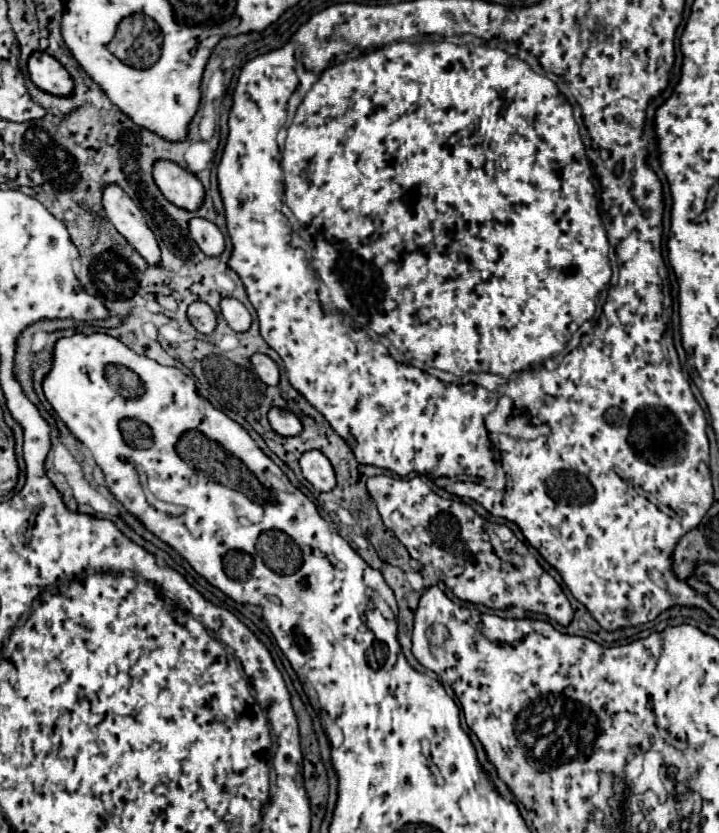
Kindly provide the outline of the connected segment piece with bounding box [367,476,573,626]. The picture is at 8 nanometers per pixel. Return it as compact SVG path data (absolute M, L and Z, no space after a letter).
M373 476L367 480L367 490L377 504L383 524L387 524L387 528L395 532L395 536L403 542L403 546L409 550L409 554L415 560L431 564L439 572L445 586L451 588L451 592L457 598L473 604L483 604L495 610L503 610L507 606L519 606L527 612L547 614L549 618L555 618L561 626L569 626L569 622L573 620L573 608L561 586L537 562L535 554L505 524L493 524L481 518L469 504L461 500L447 500L437 496L419 476L415 478Z

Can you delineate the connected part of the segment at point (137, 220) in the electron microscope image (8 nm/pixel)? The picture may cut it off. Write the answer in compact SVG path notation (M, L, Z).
M119 186L103 188L103 208L117 232L125 236L125 240L147 260L147 264L159 266L161 250L155 234L147 226L141 210Z

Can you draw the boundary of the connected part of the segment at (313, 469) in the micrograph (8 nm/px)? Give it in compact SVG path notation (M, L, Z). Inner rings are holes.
M309 450L301 456L301 472L319 492L331 492L335 488L333 466L319 450Z

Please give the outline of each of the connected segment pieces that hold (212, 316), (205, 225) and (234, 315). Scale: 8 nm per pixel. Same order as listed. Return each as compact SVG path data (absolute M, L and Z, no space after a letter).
M203 302L191 304L187 314L189 314L189 320L195 326L195 330L201 334L211 334L217 326L217 314Z
M193 218L189 230L191 230L191 238L199 244L199 248L207 256L219 256L225 250L225 238L213 222L203 218Z
M223 298L221 300L221 314L225 316L227 324L235 332L247 332L251 326L251 314L249 310L235 298Z

